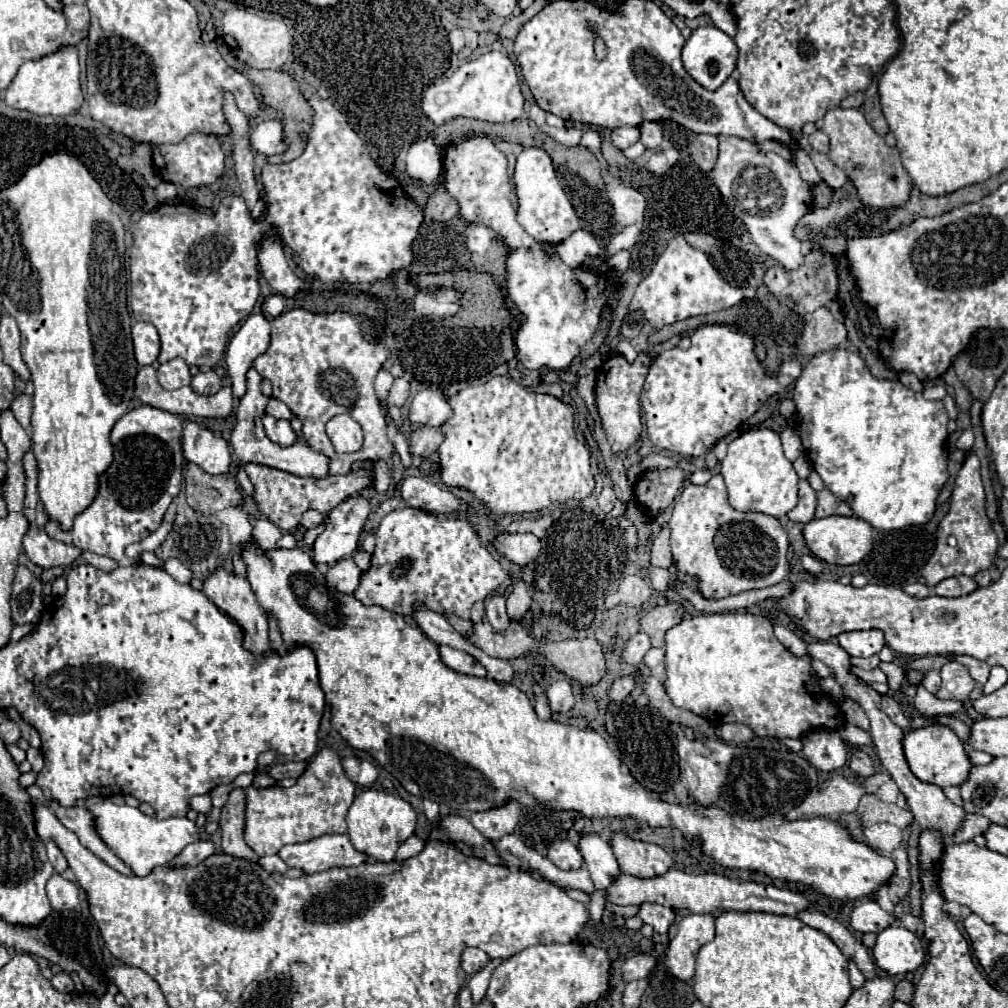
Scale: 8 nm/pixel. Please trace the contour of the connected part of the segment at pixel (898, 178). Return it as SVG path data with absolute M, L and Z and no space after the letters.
M831 108L821 120L815 122L817 130L825 132L831 140L829 160L839 166L851 178L853 186L859 192L859 198L865 206L875 208L889 208L889 206L903 206L909 198L909 190L913 182L901 164L901 156L897 148L889 148L885 138L881 138L863 118L861 110L845 110L845 108Z

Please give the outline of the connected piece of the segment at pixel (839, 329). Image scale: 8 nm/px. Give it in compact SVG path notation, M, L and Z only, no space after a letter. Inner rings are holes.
M819 308L811 314L805 314L805 328L799 342L799 352L803 356L815 356L847 340L847 332L843 322L835 320L835 316L827 308Z

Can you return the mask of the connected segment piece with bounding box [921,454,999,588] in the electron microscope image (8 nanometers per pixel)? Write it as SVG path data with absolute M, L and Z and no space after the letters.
M975 454L967 456L963 468L955 478L955 488L951 494L951 510L941 520L937 528L937 546L929 562L923 566L921 576L927 586L937 586L941 580L951 576L975 576L981 570L987 570L997 556L997 536L991 528L991 520L985 514L985 492L979 474L979 458Z

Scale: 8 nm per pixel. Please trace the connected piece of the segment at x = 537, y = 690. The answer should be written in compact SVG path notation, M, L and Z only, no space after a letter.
M533 682L533 696L535 696L535 712L541 720L549 720L551 718L551 710L549 710L549 704L547 704L547 698L545 698L545 690L541 686L541 682Z

